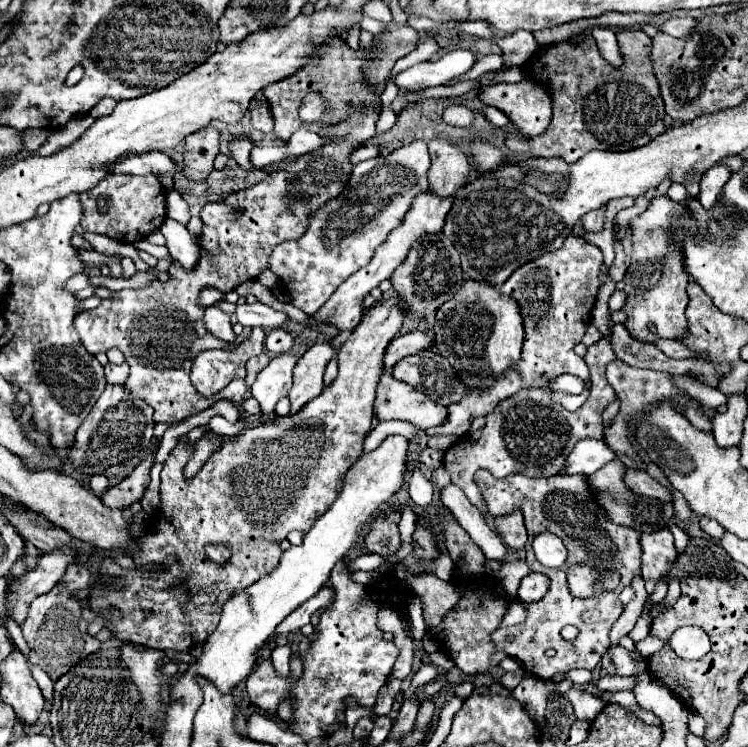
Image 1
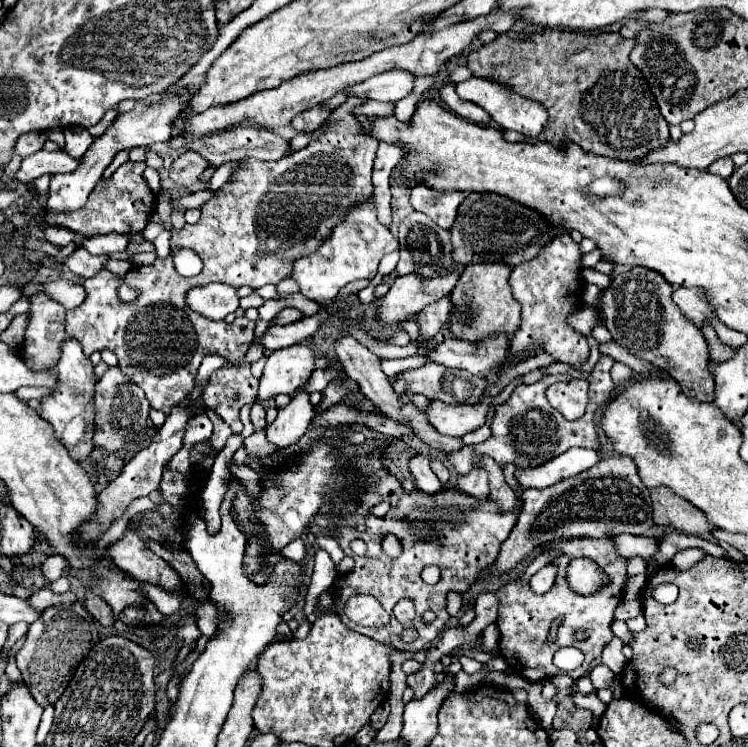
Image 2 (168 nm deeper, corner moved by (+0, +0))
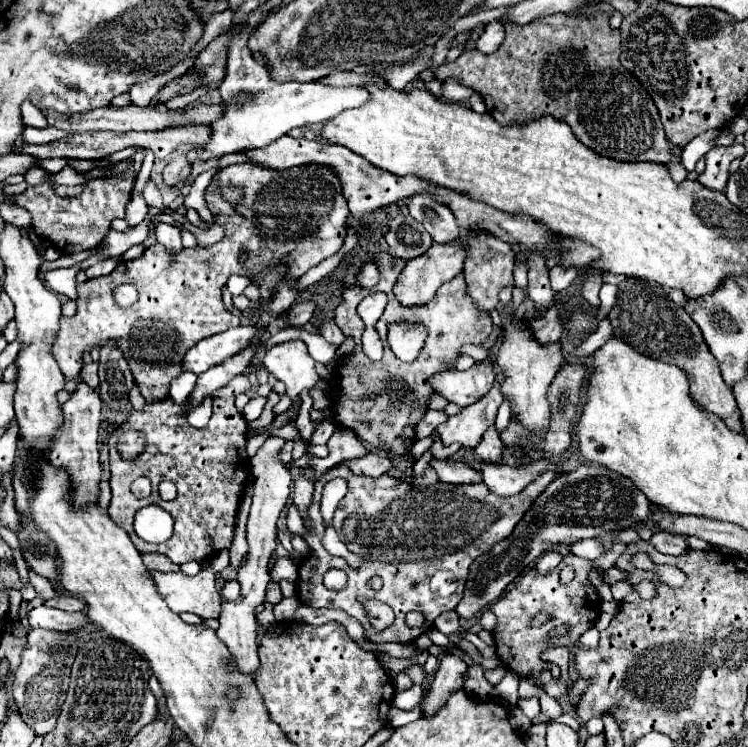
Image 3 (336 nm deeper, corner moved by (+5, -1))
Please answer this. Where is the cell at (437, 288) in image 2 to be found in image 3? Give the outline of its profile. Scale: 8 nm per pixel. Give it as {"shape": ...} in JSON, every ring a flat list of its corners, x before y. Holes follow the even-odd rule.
{"shape":[[434,243,424,255,416,257,414,261,408,261,404,271,400,273,396,285,394,285,394,295,398,301,402,301,404,307,416,307,416,305,426,305,436,291,440,289,440,285,444,285,446,281,454,279,456,275,462,273,462,263,464,263,466,251,462,249,462,245,454,245,452,243]]}

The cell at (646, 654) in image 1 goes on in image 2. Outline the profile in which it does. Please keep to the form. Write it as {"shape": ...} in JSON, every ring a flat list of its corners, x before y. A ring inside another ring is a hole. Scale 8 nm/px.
{"shape":[[614,620,611,629,613,633,623,640,625,645,631,640,630,630,627,628,627,624,621,620]]}

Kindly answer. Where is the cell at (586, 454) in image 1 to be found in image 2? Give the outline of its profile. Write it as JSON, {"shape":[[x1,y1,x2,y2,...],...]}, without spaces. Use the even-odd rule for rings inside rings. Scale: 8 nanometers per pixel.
{"shape":[[571,448,563,452,563,456,555,456,555,460,549,460,539,468,515,470,515,480,521,488,547,488,595,466,597,462,599,462,597,450]]}

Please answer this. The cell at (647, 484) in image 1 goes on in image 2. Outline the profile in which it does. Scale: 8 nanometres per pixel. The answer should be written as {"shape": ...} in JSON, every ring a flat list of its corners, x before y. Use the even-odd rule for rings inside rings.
{"shape":[[657,488,651,492,653,500,653,520,659,526,671,526,689,536,699,536,713,532,715,526,707,524,705,512,675,496,669,488]]}

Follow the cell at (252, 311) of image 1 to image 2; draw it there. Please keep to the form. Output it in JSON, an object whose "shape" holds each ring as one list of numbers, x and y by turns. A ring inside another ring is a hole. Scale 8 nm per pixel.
{"shape":[[283,308,273,322,277,322,277,324,293,324,293,322,297,322,301,318,303,318,301,310,297,310,297,308]]}

